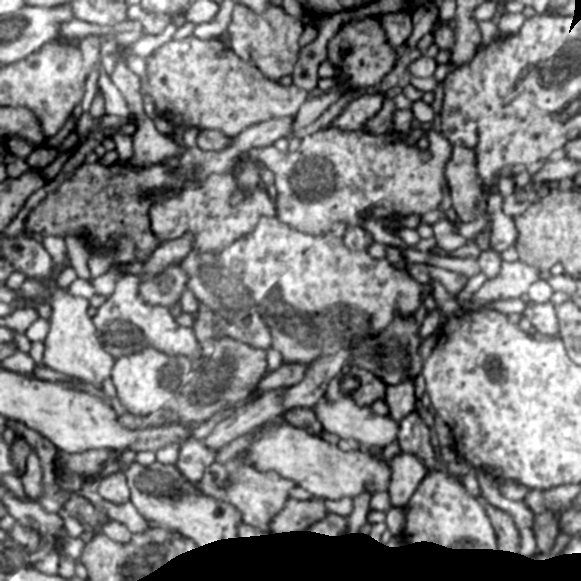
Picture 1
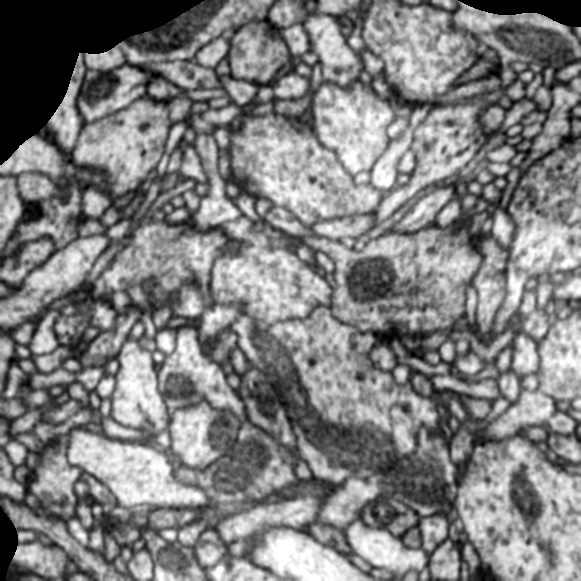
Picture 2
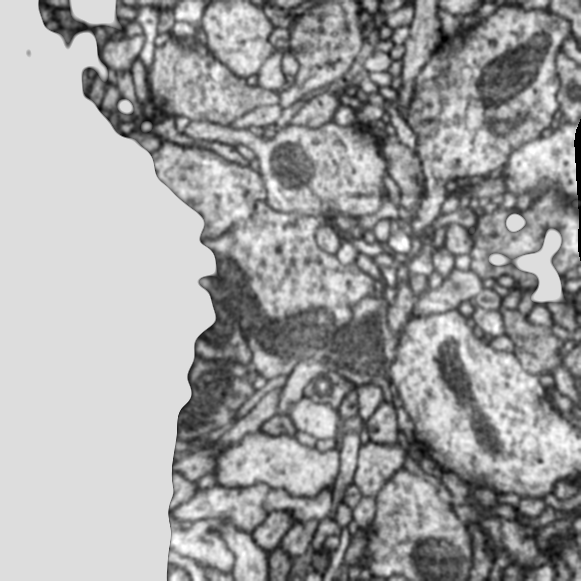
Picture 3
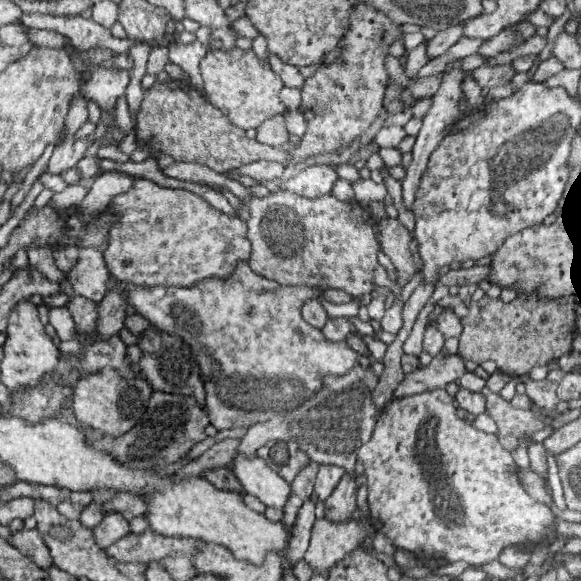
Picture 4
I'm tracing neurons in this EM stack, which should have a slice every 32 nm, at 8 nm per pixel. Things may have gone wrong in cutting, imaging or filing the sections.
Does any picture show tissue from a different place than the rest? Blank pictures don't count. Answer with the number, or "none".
none

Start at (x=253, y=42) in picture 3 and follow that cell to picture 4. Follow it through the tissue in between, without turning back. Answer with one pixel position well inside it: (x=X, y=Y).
(x=239, y=84)

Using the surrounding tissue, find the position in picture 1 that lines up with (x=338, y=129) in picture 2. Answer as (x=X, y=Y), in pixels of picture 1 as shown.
(x=254, y=44)

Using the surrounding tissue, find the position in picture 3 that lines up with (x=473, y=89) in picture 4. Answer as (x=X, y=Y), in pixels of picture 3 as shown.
(x=448, y=18)

